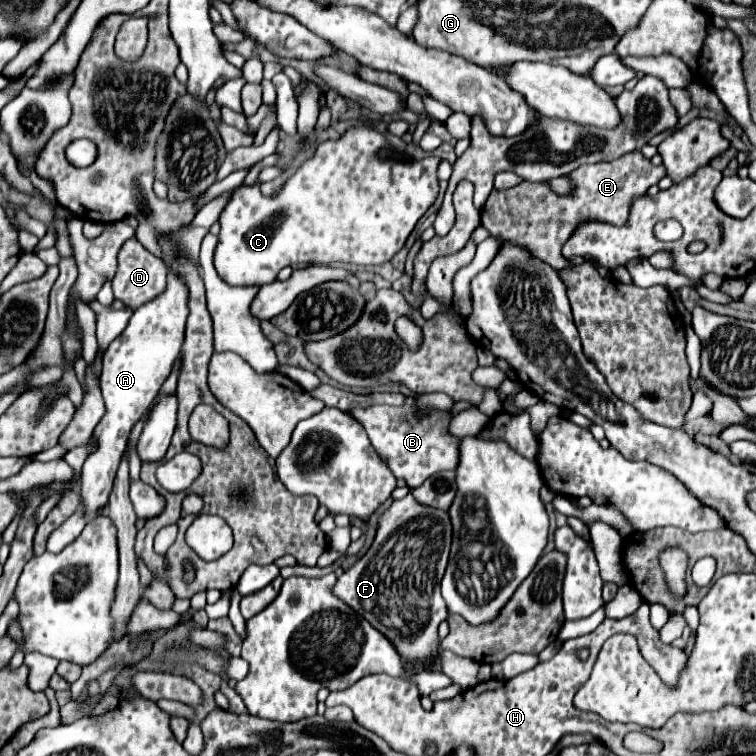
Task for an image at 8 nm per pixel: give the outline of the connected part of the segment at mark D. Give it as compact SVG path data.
M131 238L123 244L121 252L119 252L119 268L117 268L117 274L113 278L113 294L115 294L115 300L121 300L125 306L137 310L139 306L147 304L149 300L155 300L161 292L165 292L167 288L167 270L163 266L163 262L155 256L151 256L141 244L137 238Z

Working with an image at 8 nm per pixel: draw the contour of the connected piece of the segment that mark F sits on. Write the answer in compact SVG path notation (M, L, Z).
M407 494L379 516L371 548L337 578L335 596L369 620L401 652L401 660L407 666L403 678L419 672L441 672L437 664L437 648L441 642L437 628L447 618L447 606L441 598L439 584L447 568L449 546L451 522L447 512L423 506Z

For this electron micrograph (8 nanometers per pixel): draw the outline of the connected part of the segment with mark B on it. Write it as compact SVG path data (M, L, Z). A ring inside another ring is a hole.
M409 396L403 406L357 406L347 410L357 422L363 424L375 450L387 460L391 472L403 478L413 490L429 476L441 470L455 470L459 462L459 438L447 432L451 416L447 412L429 412L421 418L413 416L415 398Z

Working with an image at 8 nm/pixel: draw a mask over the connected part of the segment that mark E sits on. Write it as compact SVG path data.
M629 152L613 162L585 164L569 174L577 186L571 196L557 196L547 188L547 184L533 182L521 182L509 190L493 190L481 210L481 224L489 230L489 236L499 238L501 246L513 242L529 250L533 258L561 270L569 266L561 256L561 246L581 220L595 218L619 226L625 224L631 200L635 200L635 196L643 196L645 190L657 184L665 174L665 166L653 166L641 152Z

